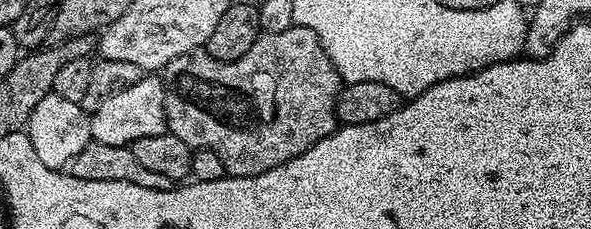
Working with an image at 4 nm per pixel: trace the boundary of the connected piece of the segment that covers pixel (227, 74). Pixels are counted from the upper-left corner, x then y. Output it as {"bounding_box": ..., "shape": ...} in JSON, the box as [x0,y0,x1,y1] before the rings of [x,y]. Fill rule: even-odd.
{"bounding_box":[160,25,344,178],"shape":[[[292,25],[284,32],[263,33],[256,40],[256,44],[252,44],[252,48],[248,48],[248,52],[244,52],[244,56],[240,56],[240,60],[232,60],[231,62],[216,60],[212,55],[207,54],[205,49],[199,48],[184,56],[176,56],[176,60],[172,60],[161,71],[160,77],[164,84],[164,112],[166,113],[167,131],[180,136],[180,140],[184,140],[184,144],[188,144],[194,150],[216,152],[216,156],[220,156],[220,161],[224,164],[227,175],[232,178],[255,178],[258,174],[268,172],[288,160],[308,152],[308,148],[312,148],[312,144],[327,138],[340,125],[338,121],[338,93],[342,90],[344,83],[336,72],[332,60],[324,52],[316,32],[312,32],[312,28]]]}

